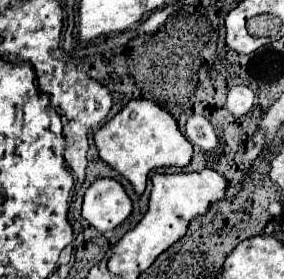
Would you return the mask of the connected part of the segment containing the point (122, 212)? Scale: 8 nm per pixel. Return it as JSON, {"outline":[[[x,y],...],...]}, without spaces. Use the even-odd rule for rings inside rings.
{"outline":[[[99,179],[87,189],[81,215],[97,231],[105,233],[109,229],[115,229],[129,217],[129,213],[131,199],[121,183],[113,179]]]}

